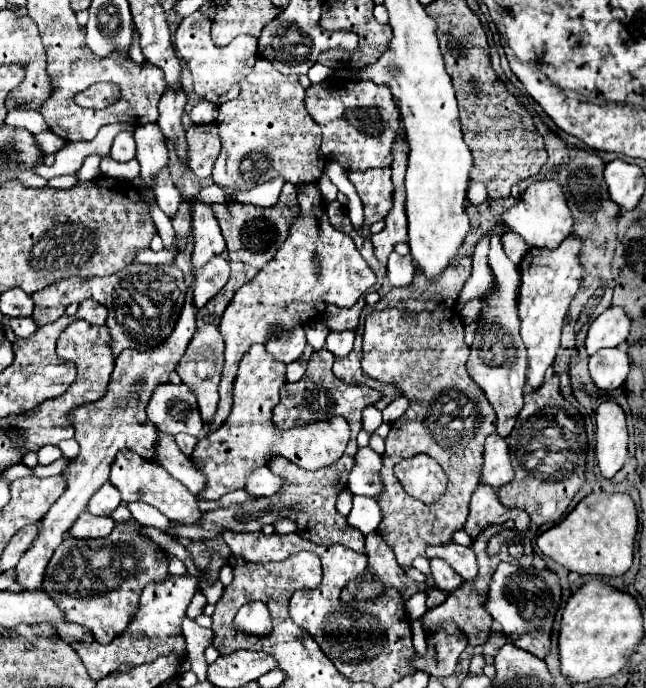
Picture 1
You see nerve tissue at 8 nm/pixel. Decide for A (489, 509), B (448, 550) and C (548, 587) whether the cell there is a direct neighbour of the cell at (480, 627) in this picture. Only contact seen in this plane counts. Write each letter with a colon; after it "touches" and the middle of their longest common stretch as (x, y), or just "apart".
A: touches (483, 530)
B: touches (477, 565)
C: touches (489, 586)

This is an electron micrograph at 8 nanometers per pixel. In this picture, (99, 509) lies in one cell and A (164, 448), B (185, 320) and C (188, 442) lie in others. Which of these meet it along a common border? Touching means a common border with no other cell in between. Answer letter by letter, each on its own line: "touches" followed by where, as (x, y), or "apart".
A: apart
B: touches (93, 494)
C: apart

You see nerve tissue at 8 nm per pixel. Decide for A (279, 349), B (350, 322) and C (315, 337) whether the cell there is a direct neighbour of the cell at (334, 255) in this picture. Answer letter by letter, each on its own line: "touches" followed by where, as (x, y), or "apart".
A: touches (283, 327)
B: touches (339, 307)
C: touches (312, 320)

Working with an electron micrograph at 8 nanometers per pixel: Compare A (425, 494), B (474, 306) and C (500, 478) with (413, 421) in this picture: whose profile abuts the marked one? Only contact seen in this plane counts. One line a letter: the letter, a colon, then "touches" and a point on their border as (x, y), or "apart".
A: touches (409, 493)
B: touches (461, 318)
C: touches (482, 455)

